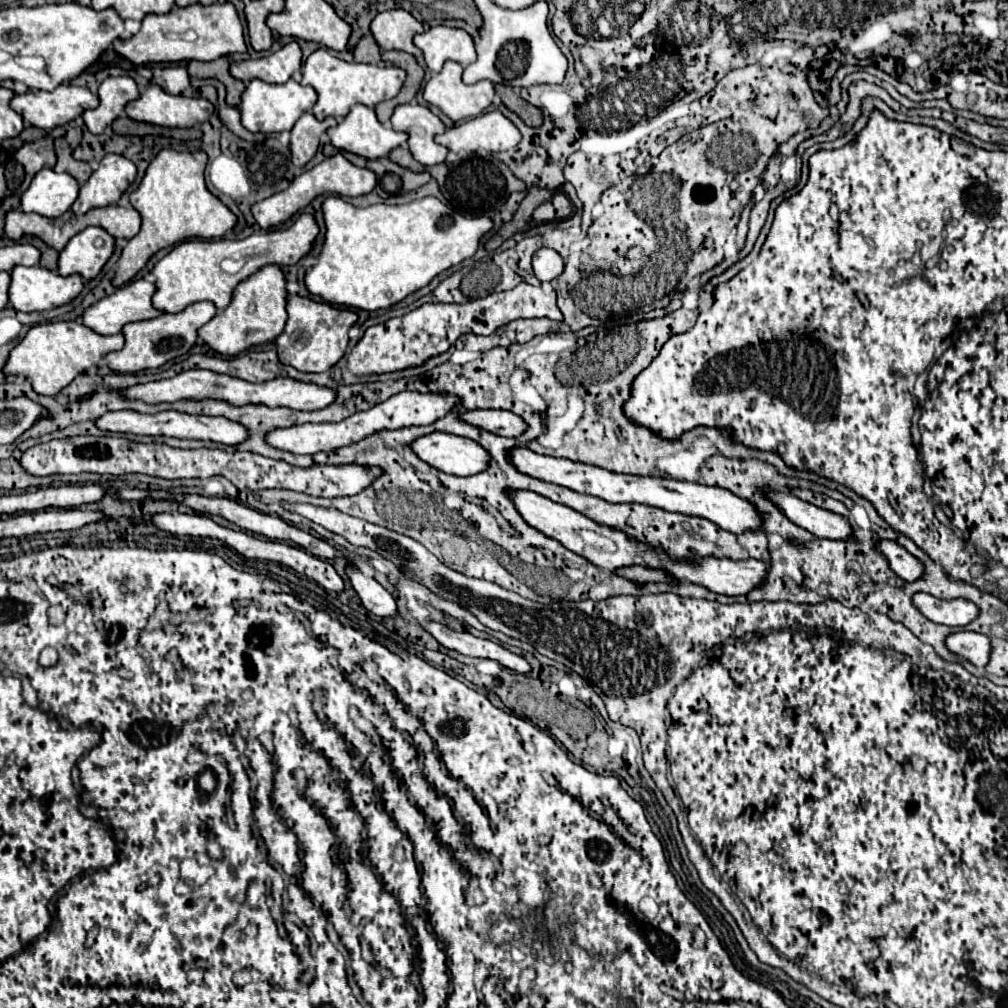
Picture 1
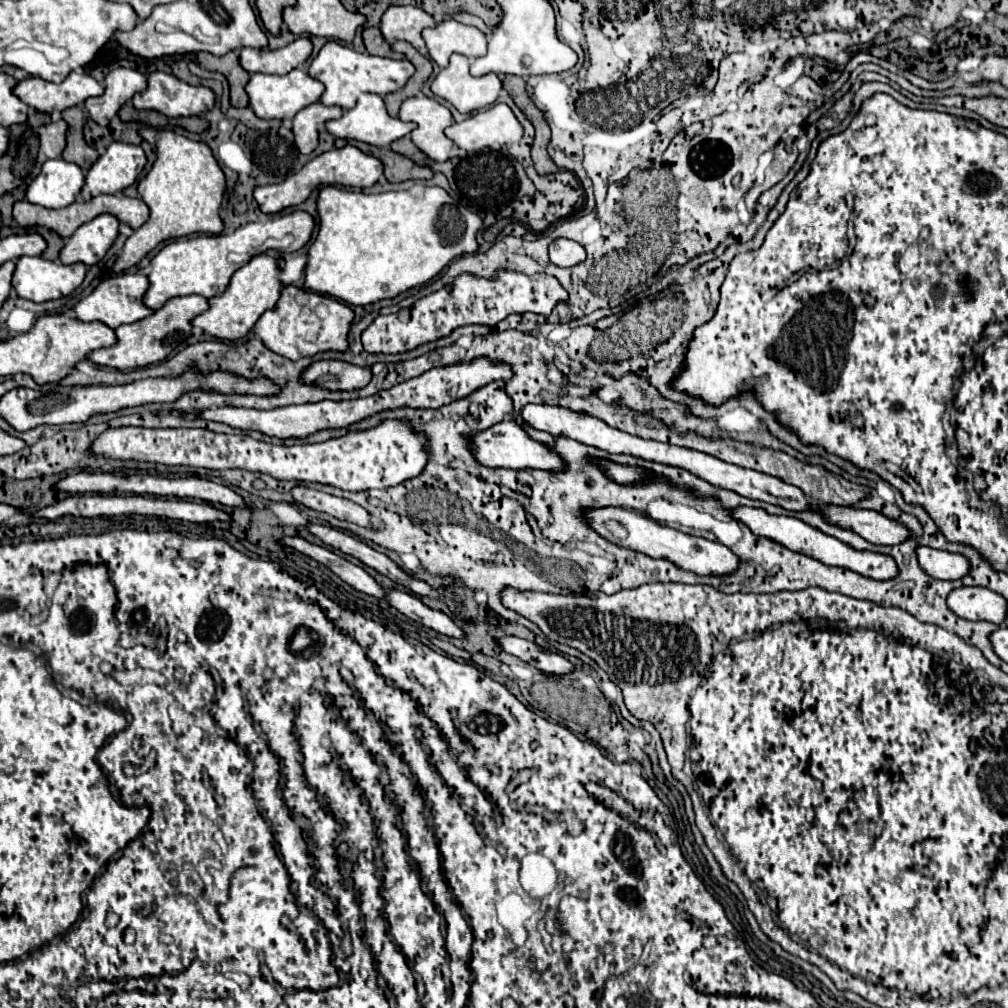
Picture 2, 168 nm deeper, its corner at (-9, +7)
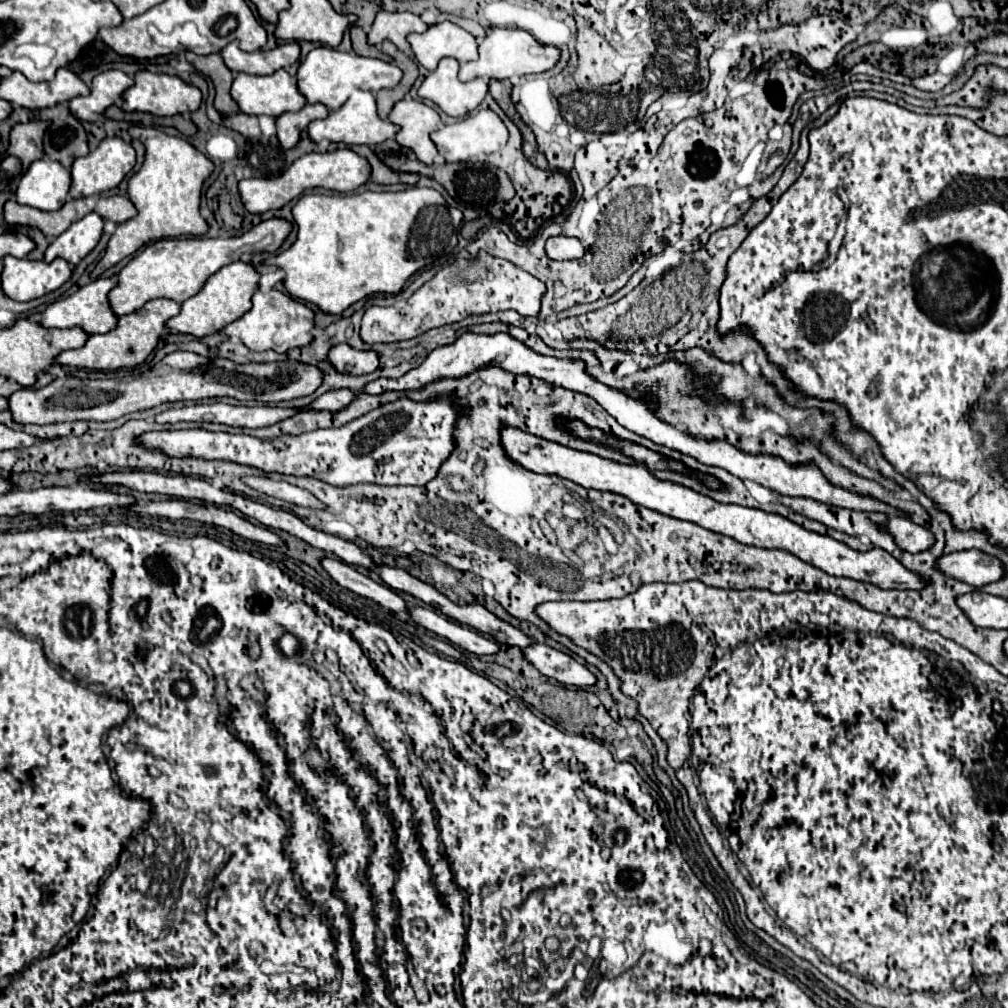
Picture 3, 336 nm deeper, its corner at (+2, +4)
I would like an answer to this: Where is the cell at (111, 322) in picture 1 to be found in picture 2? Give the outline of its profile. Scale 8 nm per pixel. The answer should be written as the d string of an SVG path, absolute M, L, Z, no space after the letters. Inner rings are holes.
M124 273L116 275L110 279L104 279L88 297L84 297L76 307L76 317L80 321L100 321L112 329L124 325L124 323L134 323L140 321L154 311L144 305L144 291L148 291L148 277L144 273Z

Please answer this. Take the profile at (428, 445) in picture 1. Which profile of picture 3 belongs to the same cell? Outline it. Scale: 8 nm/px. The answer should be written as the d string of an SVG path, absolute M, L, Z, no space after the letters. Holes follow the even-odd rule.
M503 428L501 442L503 442L507 456L511 460L519 462L527 470L533 470L537 474L555 474L555 476L567 478L583 488L595 488L601 492L621 494L625 498L629 498L633 504L657 510L657 512L667 514L667 516L677 518L677 520L687 520L687 522L699 524L711 532L729 536L741 544L787 550L787 552L799 556L803 562L809 562L831 576L845 576L845 578L875 584L879 588L897 588L897 590L905 590L905 588L921 590L929 584L917 572L907 570L897 558L893 558L889 552L885 552L881 548L873 548L869 552L851 550L847 544L843 544L827 534L809 532L809 530L797 526L795 522L791 522L779 514L769 514L769 512L763 512L757 508L745 508L745 506L737 506L737 504L721 504L709 496L703 496L703 494L687 488L687 486L657 480L645 466L639 466L639 464L619 464L619 462L605 460L605 458L599 458L599 456L589 454L589 452L571 450L571 448L561 446L557 442L549 442L545 438L527 434L519 428Z

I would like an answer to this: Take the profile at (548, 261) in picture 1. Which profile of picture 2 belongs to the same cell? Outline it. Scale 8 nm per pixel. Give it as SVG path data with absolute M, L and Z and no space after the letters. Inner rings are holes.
M556 239L550 245L550 263L558 267L572 267L586 259L586 251L582 245L570 239Z

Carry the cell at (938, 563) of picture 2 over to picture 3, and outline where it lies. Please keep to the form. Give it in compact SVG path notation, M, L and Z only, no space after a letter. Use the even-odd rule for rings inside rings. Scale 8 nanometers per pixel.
M963 550L963 552L945 554L943 558L937 560L937 566L947 576L967 582L975 588L987 586L1005 576L1003 562L981 550Z

